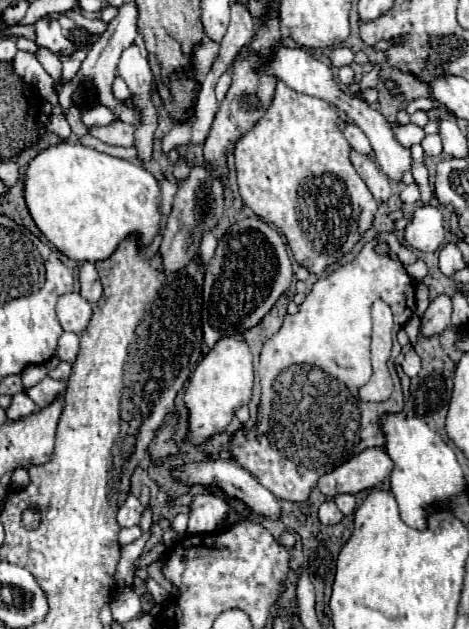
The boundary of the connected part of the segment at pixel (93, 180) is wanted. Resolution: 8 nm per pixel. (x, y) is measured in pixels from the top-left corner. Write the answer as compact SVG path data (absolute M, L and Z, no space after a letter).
M69 142L37 154L25 176L25 202L37 228L75 262L105 260L131 234L139 238L139 248L147 248L159 234L159 192L155 176L143 164Z

